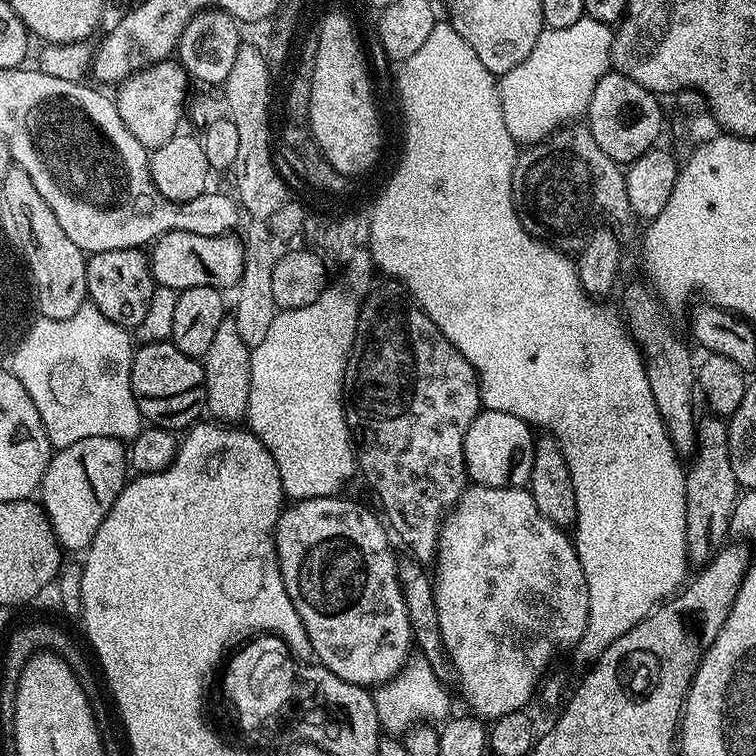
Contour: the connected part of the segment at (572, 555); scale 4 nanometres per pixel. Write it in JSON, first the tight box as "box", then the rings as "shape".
{"box":[434,484,588,722],"shape":[[[472,484],[465,487],[464,493],[456,503],[455,508],[448,513],[444,525],[440,528],[440,544],[436,548],[434,561],[434,587],[436,590],[436,605],[438,606],[438,626],[442,626],[442,642],[452,662],[455,679],[460,679],[460,692],[464,700],[473,708],[477,717],[493,722],[506,714],[525,711],[532,696],[537,695],[542,681],[549,675],[548,667],[559,652],[575,649],[588,621],[588,587],[580,559],[576,553],[575,543],[563,527],[556,527],[548,521],[531,496],[527,487],[522,488],[491,488],[485,484]]]}

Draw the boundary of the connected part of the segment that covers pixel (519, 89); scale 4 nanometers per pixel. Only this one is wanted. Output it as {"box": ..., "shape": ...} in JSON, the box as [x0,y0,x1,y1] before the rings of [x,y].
{"box":[499,15,613,145],"shape":[[[588,15],[574,22],[574,26],[545,27],[526,62],[499,77],[506,130],[510,130],[510,138],[517,145],[547,140],[553,132],[579,121],[587,113],[598,82],[610,71],[613,35],[609,25],[591,20]]]}

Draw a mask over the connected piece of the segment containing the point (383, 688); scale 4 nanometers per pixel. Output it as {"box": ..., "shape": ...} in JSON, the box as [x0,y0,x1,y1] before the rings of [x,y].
{"box":[372,655,452,738],"shape":[[[413,655],[404,665],[403,672],[399,672],[394,679],[387,680],[372,692],[372,701],[376,707],[381,729],[387,735],[400,738],[418,724],[436,722],[432,720],[447,721],[450,716],[448,711],[452,708],[452,700],[444,688],[447,688],[445,681],[437,678],[430,662],[426,662],[424,656]]]}

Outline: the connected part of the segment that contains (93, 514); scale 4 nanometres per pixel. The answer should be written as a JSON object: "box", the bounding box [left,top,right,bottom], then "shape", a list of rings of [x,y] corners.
{"box":[38,436,126,553],"shape":[[[109,436],[98,438],[82,438],[82,442],[74,442],[70,446],[59,449],[48,464],[46,474],[42,478],[38,489],[38,500],[42,505],[48,520],[52,523],[54,534],[58,538],[61,549],[83,553],[92,544],[98,526],[110,514],[118,494],[124,489],[126,483],[126,448],[121,441]]]}

